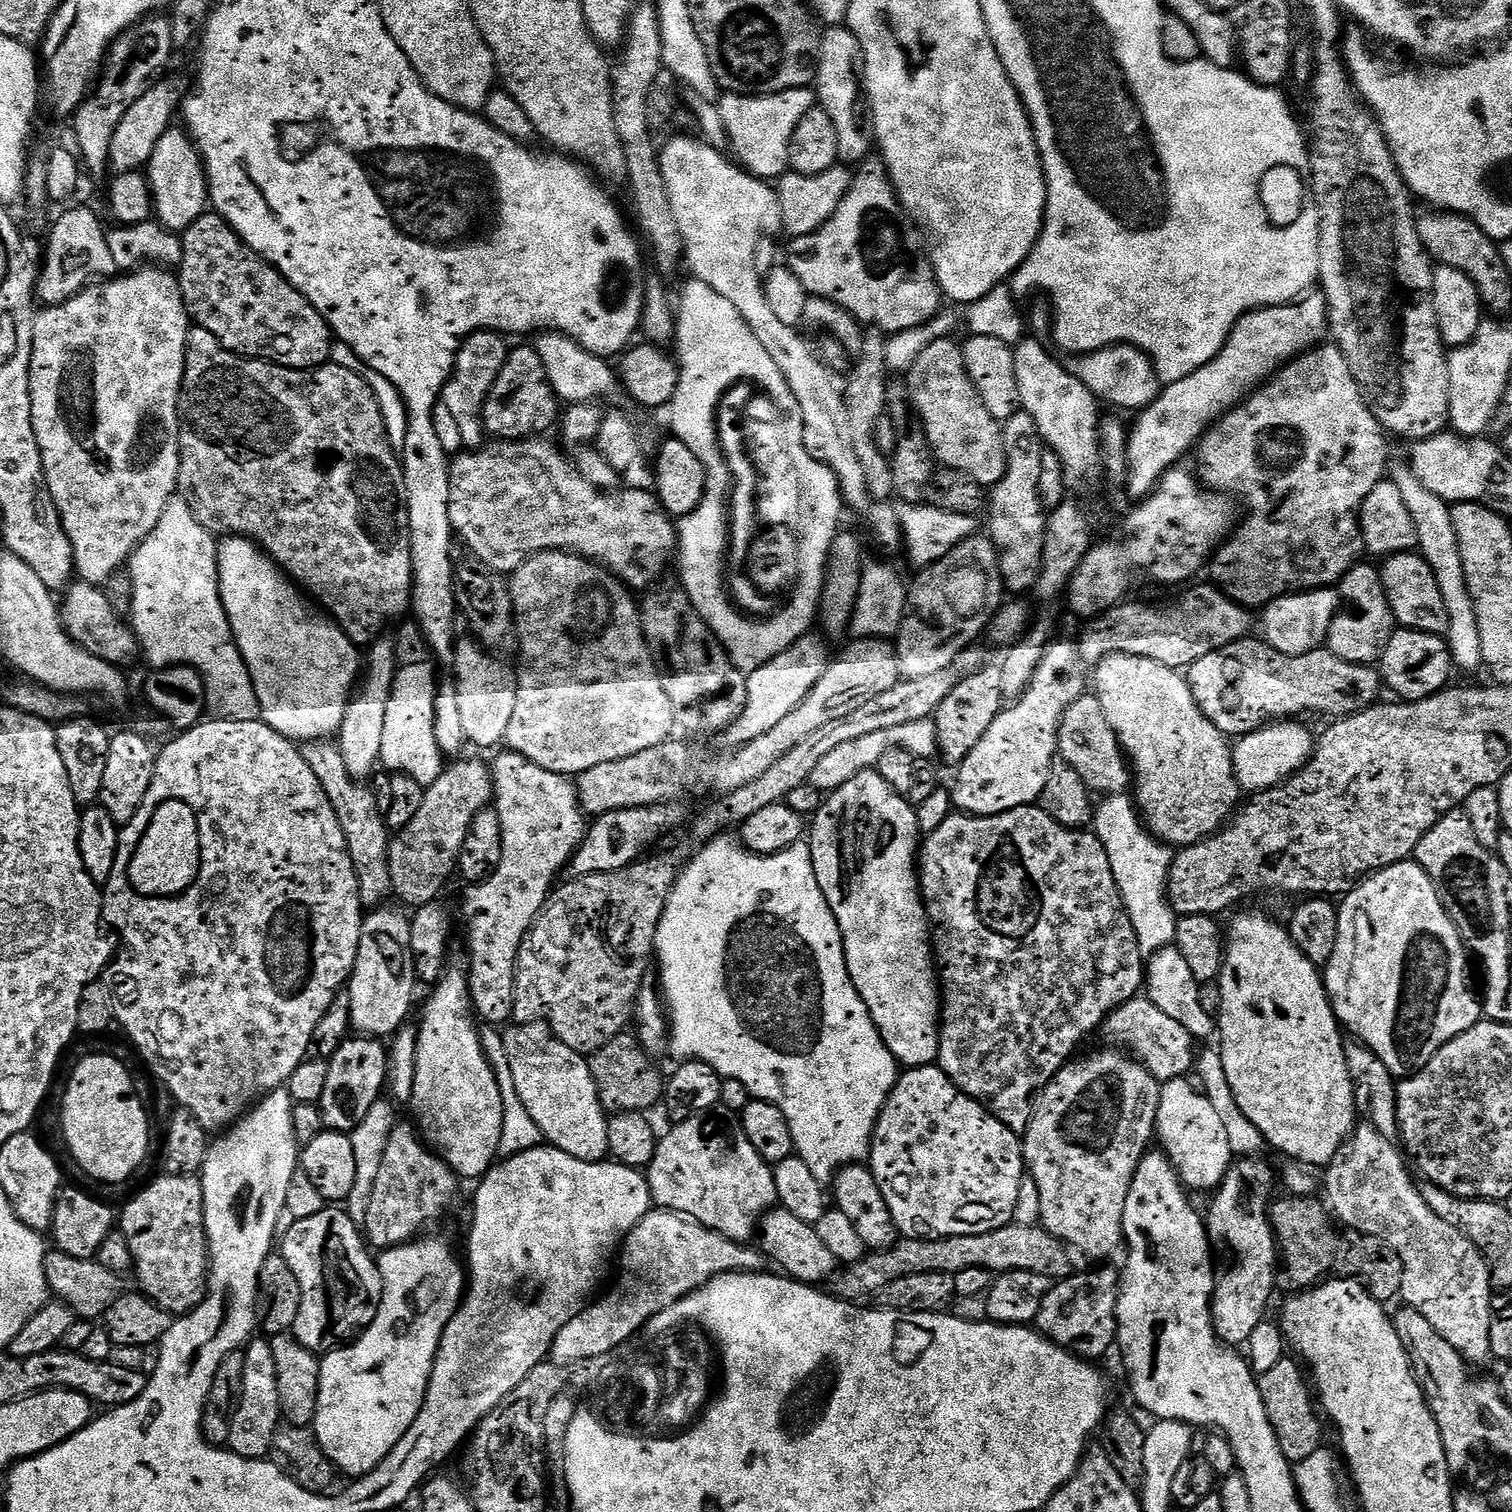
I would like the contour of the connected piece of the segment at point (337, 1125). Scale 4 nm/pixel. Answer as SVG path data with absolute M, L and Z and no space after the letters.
M349 1038L328 1061L330 1075L320 1099L320 1113L329 1132L351 1134L366 1119L366 1114L381 1099L390 1080L390 1052L376 1038Z

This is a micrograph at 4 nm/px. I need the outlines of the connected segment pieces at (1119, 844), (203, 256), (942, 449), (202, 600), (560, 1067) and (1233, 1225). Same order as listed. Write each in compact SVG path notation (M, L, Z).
M1112 794L1099 801L1094 812L1094 828L1102 846L1108 849L1110 866L1116 872L1116 885L1124 898L1124 908L1132 914L1132 925L1140 935L1140 951L1151 954L1174 940L1174 913L1166 902L1166 874L1172 869L1173 849L1157 840L1142 823L1131 799Z
M212 210L205 212L202 218L198 218L198 222L194 222L194 226L190 226L184 231L182 239L184 249L182 250L182 262L178 269L178 279L180 281L180 289L184 295L184 305L186 306L189 317L191 317L199 327L210 330L210 334L214 334L214 338L218 338L218 342L223 348L228 349L229 352L236 353L237 356L247 356L250 360L269 360L271 364L281 364L283 368L303 368L305 370L311 370L320 367L321 364L329 363L332 355L334 333L332 329L328 327L328 323L322 318L320 311L318 311L273 264L266 263L266 261L224 221L224 217L216 215L215 211Z
M947 338L931 342L922 354L918 355L917 361L914 362L912 368L907 373L906 387L910 393L911 403L917 412L920 413L921 420L924 421L924 433L928 435L928 441L932 444L932 450L936 453L936 459L945 468L953 468L954 470L962 470L966 474L970 474L970 478L974 478L979 484L985 486L994 486L1004 477L1008 469L1008 455L1006 454L1006 446L1004 445L1004 430L1001 421L994 419L990 414L990 410L984 405L984 400L980 397L980 392L974 386L972 375L968 372L968 363L964 360L964 350L959 343L955 344L955 339Z
M173 498L166 506L158 526L136 547L126 571L134 582L134 602L130 613L130 627L142 645L142 656L148 659L149 669L195 668L204 679L206 708L217 720L241 720L250 722L261 719L258 694L252 685L250 670L242 658L220 597L220 579L216 569L218 540L205 530L190 514L183 500Z
M540 1024L508 1026L503 1029L502 1035L518 1098L522 1098L522 1106L530 1110L530 1118L538 1122L541 1137L551 1147L579 1160L591 1164L603 1161L609 1155L610 1116L600 1104L591 1063Z
M1264 1158L1237 1159L1224 1175L1220 1187L1215 1189L1213 1196L1216 1197L1212 1200L1211 1227L1224 1228L1225 1238L1232 1243L1232 1248L1236 1251L1236 1261L1229 1266L1228 1273L1225 1276L1221 1275L1216 1281L1216 1290L1212 1294L1212 1325L1216 1328L1216 1335L1225 1344L1233 1346L1247 1345L1250 1334L1254 1334L1254 1329L1265 1323L1264 1311L1272 1300L1272 1287L1275 1289L1278 1284L1278 1241L1276 1231L1272 1229L1270 1215L1272 1191L1275 1190L1276 1184L1278 1188L1278 1172L1260 1159Z

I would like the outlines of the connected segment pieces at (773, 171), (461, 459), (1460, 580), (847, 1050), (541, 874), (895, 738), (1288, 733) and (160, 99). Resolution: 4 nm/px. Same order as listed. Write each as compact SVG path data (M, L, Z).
M811 87L791 88L772 96L745 96L742 92L721 95L718 107L722 122L726 122L731 155L753 176L765 182L783 176L789 171L790 142L794 138L794 130L798 130L798 122L806 118L817 100Z
M525 438L522 440L502 440L499 442L488 442L475 450L464 450L451 461L450 464L450 502L448 503L448 513L452 523L452 531L468 548L475 559L480 560L486 566L490 566L498 573L511 574L524 565L524 561L536 556L540 552L571 552L578 556L583 556L589 562L601 564L604 568L609 568L616 575L617 581L625 585L632 586L636 580L636 568L640 572L645 572L648 576L660 576L668 568L668 563L673 563L678 552L678 528L673 517L669 516L667 510L662 506L662 502L656 497L655 491L644 488L628 488L623 490L613 490L607 494L600 491L576 469L575 463L568 460L548 441L548 438Z
M1401 466L1394 475L1398 490L1402 490L1402 498L1406 501L1407 509L1414 518L1418 534L1418 552L1424 561L1434 570L1434 578L1438 578L1438 590L1442 590L1442 602L1446 602L1448 611L1448 648L1452 651L1452 662L1457 669L1472 672L1483 665L1482 634L1478 634L1478 614L1476 600L1470 594L1466 574L1462 566L1460 539L1454 530L1452 508L1438 494L1430 494L1418 478L1414 478L1411 468Z
M721 834L717 836L716 839L707 841L707 843L701 847L704 849L702 849L685 868L683 865L682 871L676 877L676 884L672 887L672 892L668 895L668 901L666 902L664 913L660 919L660 925L656 931L654 956L658 964L660 960L661 985L659 984L659 987L662 989L662 996L666 1001L667 1011L670 1013L670 1052L671 1055L680 1056L679 1059L681 1061L693 1059L706 1062L710 1066L714 1066L714 1070L720 1073L721 1077L742 1082L742 1086L746 1086L749 1097L765 1100L774 1106L778 1106L778 1110L782 1110L782 1114L786 1114L786 1122L790 1122L790 1134L794 1138L794 1146L796 1147L795 1155L799 1156L802 1162L806 1162L806 1166L810 1166L810 1174L814 1174L814 1178L818 1178L820 1184L828 1186L835 1181L837 1172L847 1168L850 1164L858 1164L869 1159L872 1151L872 1135L876 1130L876 1123L880 1117L880 1112L886 1106L888 1095L892 1093L892 1088L897 1082L898 1065L896 1059L890 1054L890 1050L884 1045L884 1040L880 1037L880 1032L874 1026L874 1022L866 1010L866 1002L862 1002L862 998L858 994L858 990L854 986L854 982L848 973L848 963L844 957L844 939L840 933L838 922L834 918L834 914L822 894L822 886L818 886L818 878L814 874L814 866L812 865L811 847L809 847L807 843L801 842L773 856L757 856L755 852L749 852L747 848L741 846L735 839L732 841L730 837L731 835Z
M501 752L496 761L491 761L490 767L494 777L494 807L502 822L502 862L491 878L469 887L469 892L464 896L468 903L468 932L472 935L472 998L479 1019L484 1019L483 1023L488 1026L504 1026L513 1019L516 959L522 942L531 930L532 923L549 903L557 883L556 875L571 865L572 855L584 845L590 827L589 817L585 816L580 801L576 799L576 785L569 777L542 770L542 766L530 762L517 752Z
M935 719L910 722L907 726L894 726L894 730L881 730L874 734L866 734L863 738L854 738L854 742L845 742L843 746L830 750L830 754L826 754L822 762L818 762L818 768L814 770L810 783L825 794L838 790L843 784L850 782L850 778L875 769L882 756L892 748L905 748L917 758L932 755L935 757L938 752Z
M1273 722L1235 741L1232 761L1236 780L1245 793L1265 792L1299 772L1311 760L1313 751L1314 736L1312 740L1310 729L1303 728L1300 722Z
M169 75L160 80L130 110L126 110L126 115L122 122L118 122L118 130L114 130L114 138L110 141L110 158L108 163L113 173L134 172L143 169L150 162L150 154L154 154L154 146L158 146L162 134L173 127L175 118L182 108L182 101L186 95L186 84L178 77Z

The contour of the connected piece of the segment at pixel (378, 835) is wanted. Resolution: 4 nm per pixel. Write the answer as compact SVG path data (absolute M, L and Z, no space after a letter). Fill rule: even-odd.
M313 740L303 745L302 751L306 766L314 770L314 778L318 778L322 790L326 790L326 798L330 798L330 806L334 806L334 814L338 814L338 822L342 826L342 834L348 843L348 853L359 880L361 905L368 910L375 909L387 901L384 900L387 896L393 895L388 861L390 829L386 813L378 810L375 791L367 783L356 780L346 770L339 743Z

